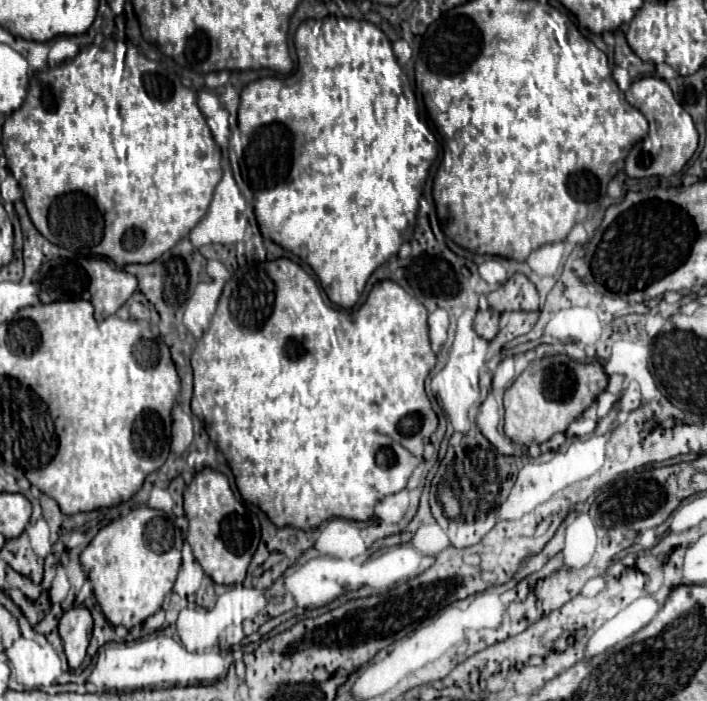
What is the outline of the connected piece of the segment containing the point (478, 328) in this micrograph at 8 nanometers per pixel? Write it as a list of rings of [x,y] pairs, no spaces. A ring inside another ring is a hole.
[[[485,310],[485,312],[477,312],[475,316],[475,332],[485,338],[485,340],[493,340],[499,332],[499,314],[495,310]]]

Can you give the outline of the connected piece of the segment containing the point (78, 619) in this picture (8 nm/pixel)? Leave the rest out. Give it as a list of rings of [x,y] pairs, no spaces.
[[[85,606],[69,608],[59,620],[59,636],[65,646],[69,668],[79,668],[91,640],[93,618]]]

